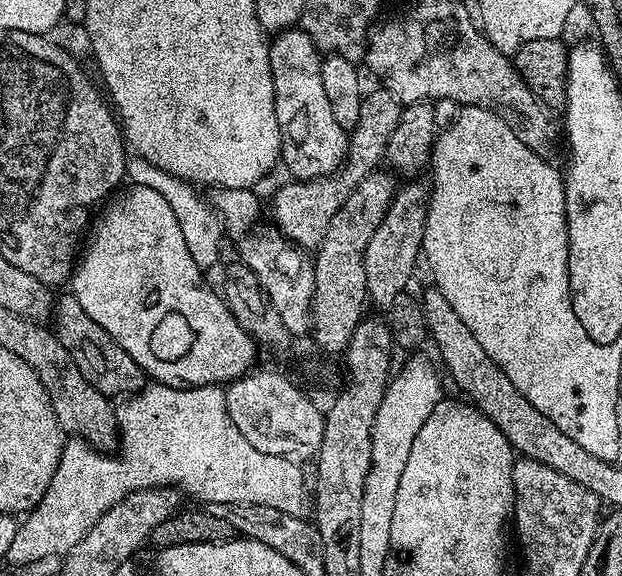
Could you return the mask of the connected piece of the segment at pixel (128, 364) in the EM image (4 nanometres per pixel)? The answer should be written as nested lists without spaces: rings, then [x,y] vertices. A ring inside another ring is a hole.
[[[65,292],[62,298],[60,295],[56,299],[52,322],[59,344],[71,352],[75,368],[83,372],[83,380],[87,380],[87,384],[95,387],[100,394],[110,400],[117,400],[122,396],[136,394],[146,385],[145,371],[139,368],[139,364],[135,364],[135,360],[131,360],[131,356],[127,356],[127,352],[123,352],[123,348],[119,348],[119,344],[115,344],[111,336],[107,336],[107,332],[103,332],[103,328],[99,328],[99,324],[95,324],[95,320],[91,320],[91,316],[87,316],[87,312],[83,312],[83,308],[79,308],[79,300],[75,300],[72,292]]]

